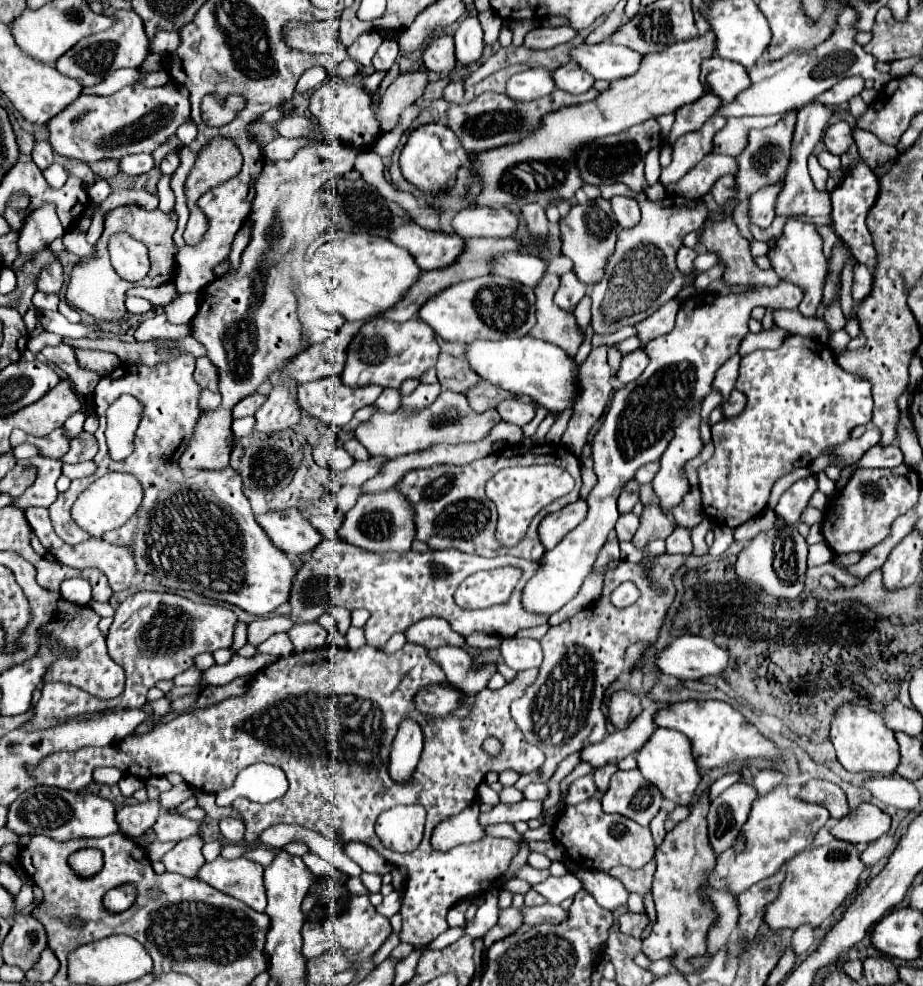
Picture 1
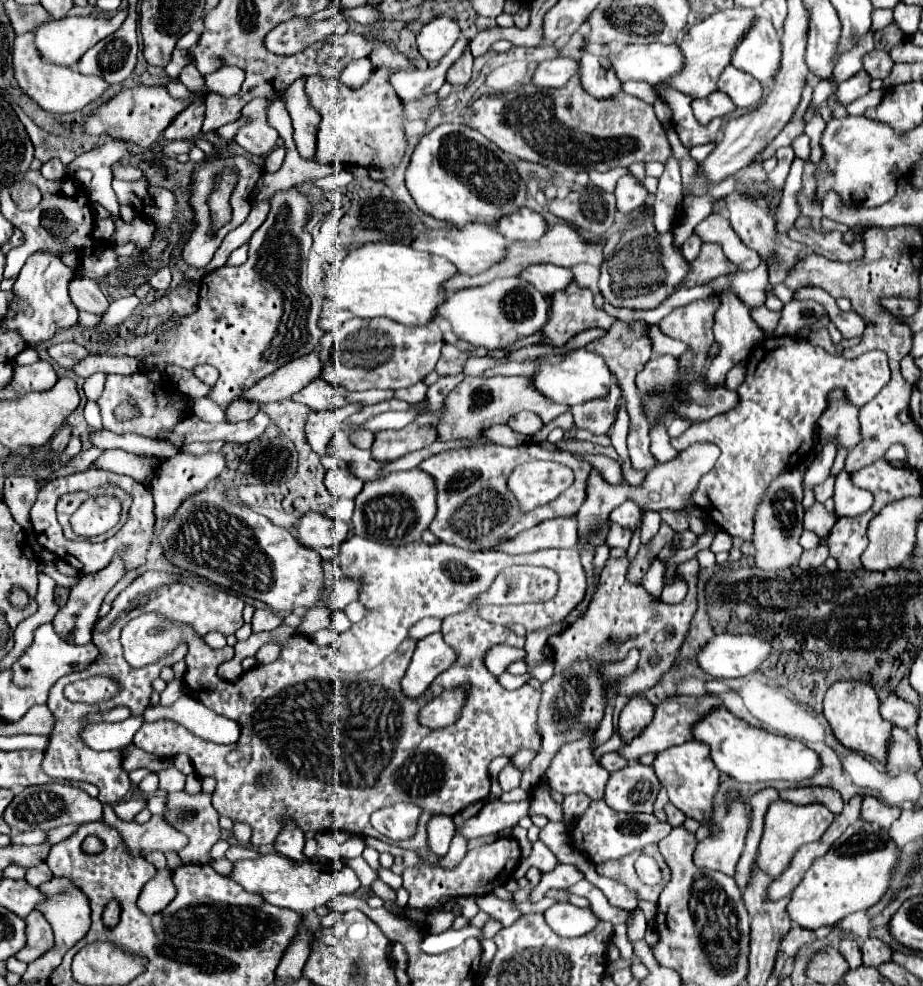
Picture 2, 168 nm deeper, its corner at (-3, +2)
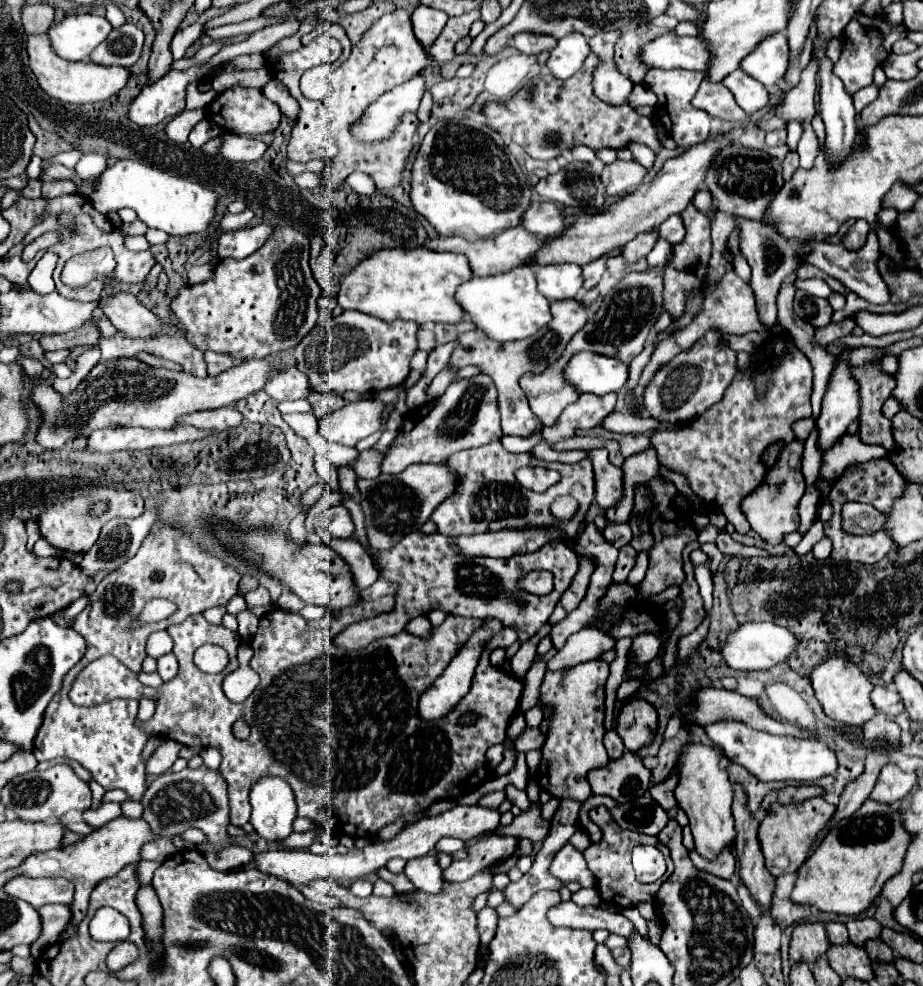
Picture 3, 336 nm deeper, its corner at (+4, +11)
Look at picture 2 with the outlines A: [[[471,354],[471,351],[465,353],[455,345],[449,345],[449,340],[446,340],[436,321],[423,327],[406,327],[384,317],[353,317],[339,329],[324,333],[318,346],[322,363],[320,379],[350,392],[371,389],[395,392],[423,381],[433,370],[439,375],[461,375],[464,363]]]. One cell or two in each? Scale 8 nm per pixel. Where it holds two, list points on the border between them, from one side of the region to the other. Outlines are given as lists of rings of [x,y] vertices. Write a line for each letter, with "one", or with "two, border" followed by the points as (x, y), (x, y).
A: two, border (446, 340), (441, 346), (439, 356), (433, 367), (434, 369)

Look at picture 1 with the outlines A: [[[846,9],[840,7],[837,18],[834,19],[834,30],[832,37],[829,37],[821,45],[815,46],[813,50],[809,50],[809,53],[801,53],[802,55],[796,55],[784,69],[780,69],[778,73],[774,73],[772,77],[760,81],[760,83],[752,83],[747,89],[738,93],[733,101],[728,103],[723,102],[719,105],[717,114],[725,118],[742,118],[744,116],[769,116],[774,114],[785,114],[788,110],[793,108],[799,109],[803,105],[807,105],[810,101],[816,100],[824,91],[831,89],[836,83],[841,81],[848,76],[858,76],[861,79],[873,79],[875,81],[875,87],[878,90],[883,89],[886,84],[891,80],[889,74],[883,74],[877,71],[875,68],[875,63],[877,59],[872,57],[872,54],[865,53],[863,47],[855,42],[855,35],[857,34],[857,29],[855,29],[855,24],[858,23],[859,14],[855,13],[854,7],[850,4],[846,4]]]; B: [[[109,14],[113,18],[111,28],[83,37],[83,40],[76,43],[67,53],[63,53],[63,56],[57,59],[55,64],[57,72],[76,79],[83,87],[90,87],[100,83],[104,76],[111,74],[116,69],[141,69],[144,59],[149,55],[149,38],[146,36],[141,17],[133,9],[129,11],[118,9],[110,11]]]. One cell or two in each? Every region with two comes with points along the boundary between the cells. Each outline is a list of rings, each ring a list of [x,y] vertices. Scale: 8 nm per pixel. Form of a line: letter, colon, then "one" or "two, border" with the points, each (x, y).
A: one
B: one

